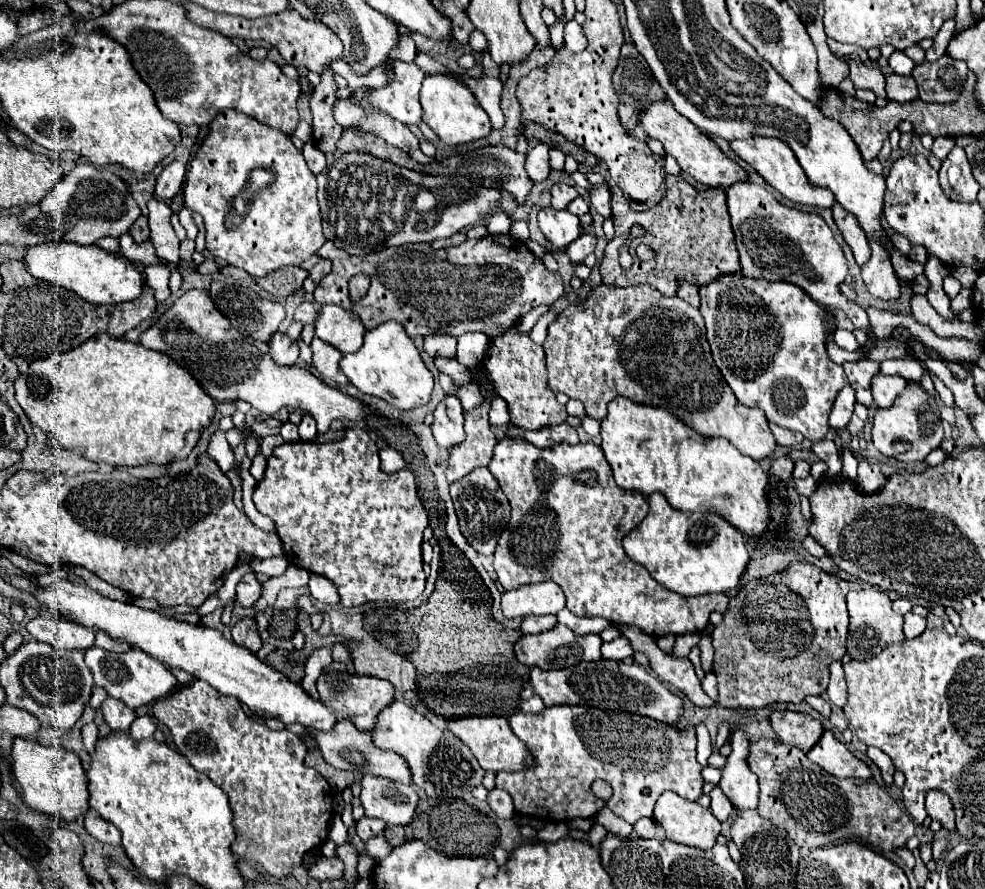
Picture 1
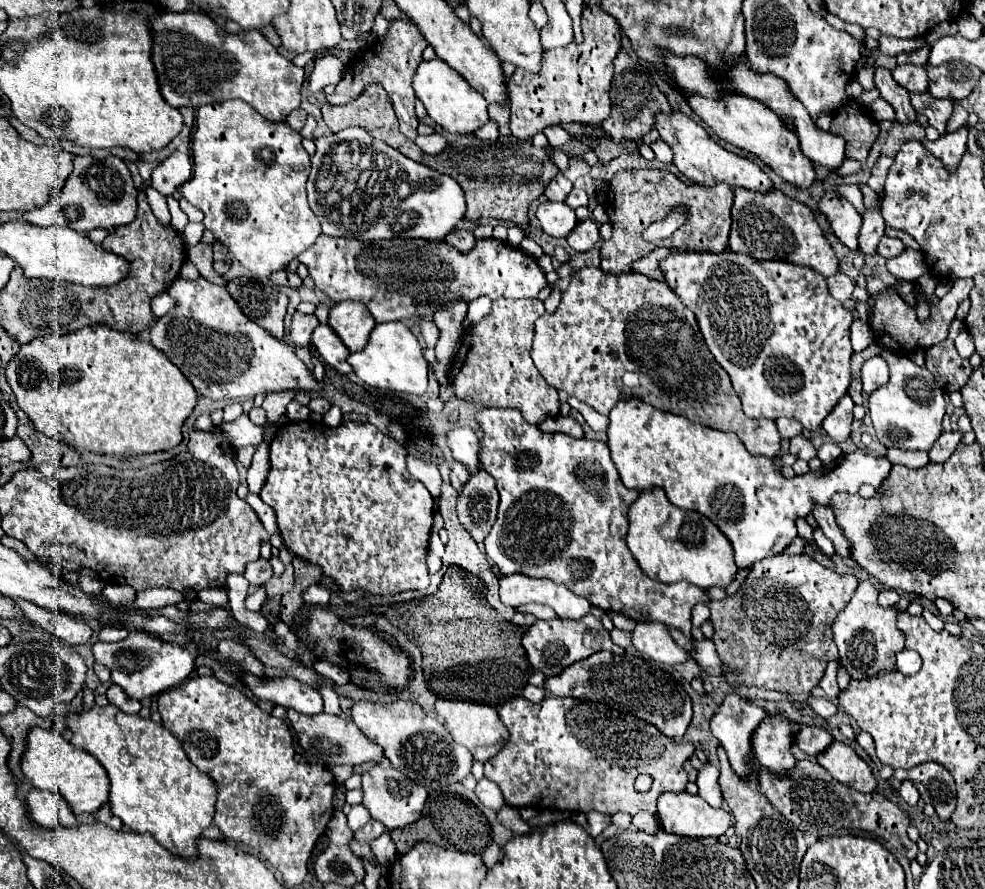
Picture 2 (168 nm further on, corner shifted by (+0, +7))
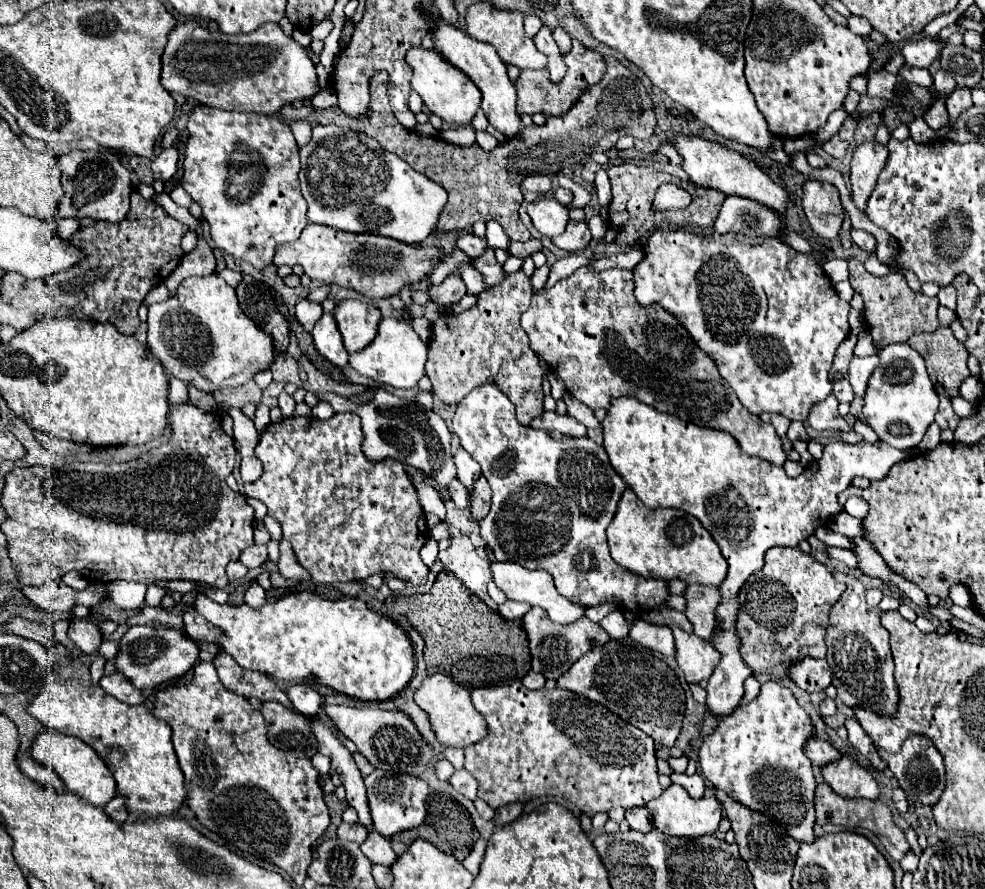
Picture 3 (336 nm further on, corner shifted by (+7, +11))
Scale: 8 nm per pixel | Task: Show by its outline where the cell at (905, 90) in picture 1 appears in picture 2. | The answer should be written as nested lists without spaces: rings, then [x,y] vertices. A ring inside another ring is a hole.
[[[897,66],[893,70],[893,78],[897,84],[907,88],[909,92],[925,92],[927,90],[925,66]]]

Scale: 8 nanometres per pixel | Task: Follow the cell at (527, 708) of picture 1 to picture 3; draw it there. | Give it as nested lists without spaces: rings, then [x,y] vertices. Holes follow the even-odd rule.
[[[528,672],[524,678],[522,678],[522,684],[528,688],[528,690],[538,690],[538,688],[544,688],[544,682],[546,678],[542,674],[536,674],[536,672]]]

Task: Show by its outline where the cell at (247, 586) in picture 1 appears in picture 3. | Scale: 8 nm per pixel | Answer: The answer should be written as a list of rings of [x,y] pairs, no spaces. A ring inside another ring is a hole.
[[[254,544],[252,548],[246,548],[246,550],[240,554],[240,562],[242,562],[248,570],[262,566],[266,560],[268,560],[268,550],[266,550],[266,546],[258,546],[258,544]]]

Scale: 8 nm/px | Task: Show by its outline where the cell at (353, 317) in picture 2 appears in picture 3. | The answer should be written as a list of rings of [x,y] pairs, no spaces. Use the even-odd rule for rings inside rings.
[[[342,300],[334,308],[334,318],[344,338],[344,348],[348,352],[358,352],[372,342],[382,316],[372,302]]]

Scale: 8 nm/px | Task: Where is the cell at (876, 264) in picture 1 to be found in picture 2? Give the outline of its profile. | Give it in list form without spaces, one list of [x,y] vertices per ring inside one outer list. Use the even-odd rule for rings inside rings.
[[[879,206],[873,210],[865,208],[861,212],[861,218],[863,218],[863,224],[859,230],[859,250],[863,254],[875,254],[875,248],[877,248],[881,236],[885,234],[885,222],[881,218]]]

